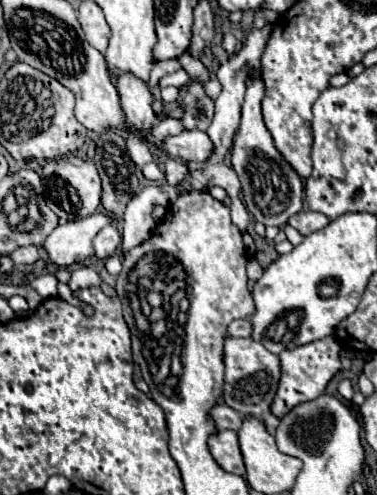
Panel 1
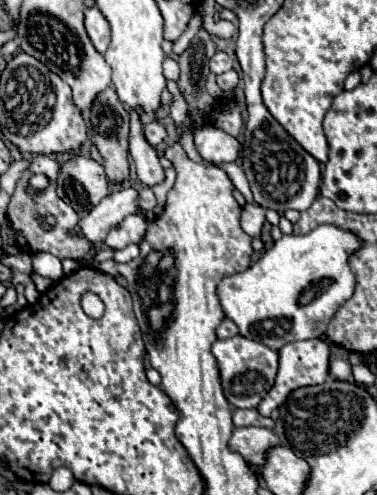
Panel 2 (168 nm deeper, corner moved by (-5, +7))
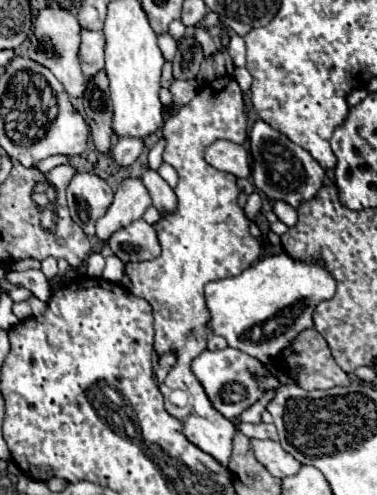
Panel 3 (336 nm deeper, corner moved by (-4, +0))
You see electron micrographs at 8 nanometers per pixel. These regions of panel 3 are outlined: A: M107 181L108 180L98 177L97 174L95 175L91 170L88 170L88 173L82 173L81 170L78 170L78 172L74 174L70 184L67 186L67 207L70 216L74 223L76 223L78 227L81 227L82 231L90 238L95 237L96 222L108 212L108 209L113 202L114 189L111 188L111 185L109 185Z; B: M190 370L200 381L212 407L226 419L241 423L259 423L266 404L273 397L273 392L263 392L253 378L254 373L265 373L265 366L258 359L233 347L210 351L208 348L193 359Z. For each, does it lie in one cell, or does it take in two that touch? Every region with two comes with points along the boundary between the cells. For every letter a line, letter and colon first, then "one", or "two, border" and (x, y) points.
A: one
B: two, border (263, 392), (238, 417), (238, 420)

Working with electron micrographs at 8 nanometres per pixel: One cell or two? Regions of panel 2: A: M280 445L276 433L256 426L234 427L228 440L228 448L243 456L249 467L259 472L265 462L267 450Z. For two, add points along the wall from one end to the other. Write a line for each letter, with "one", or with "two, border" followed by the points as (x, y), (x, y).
A: one

